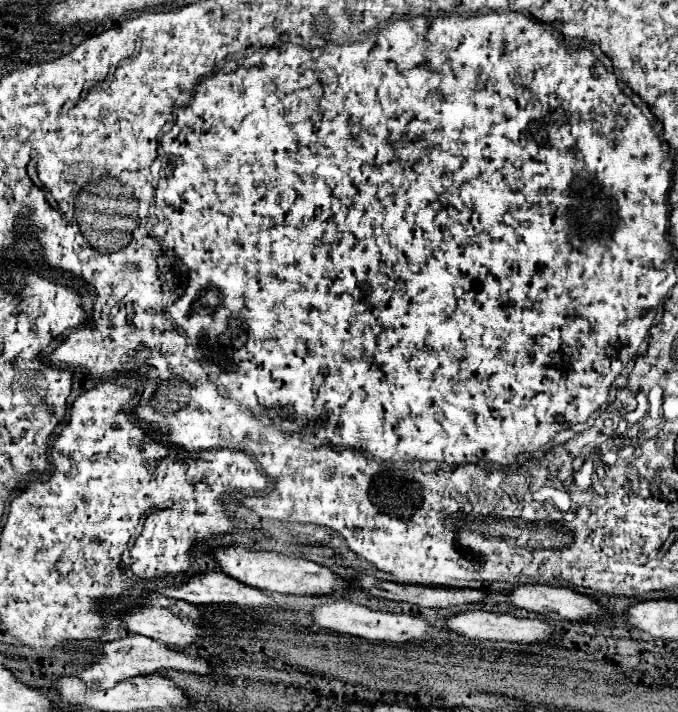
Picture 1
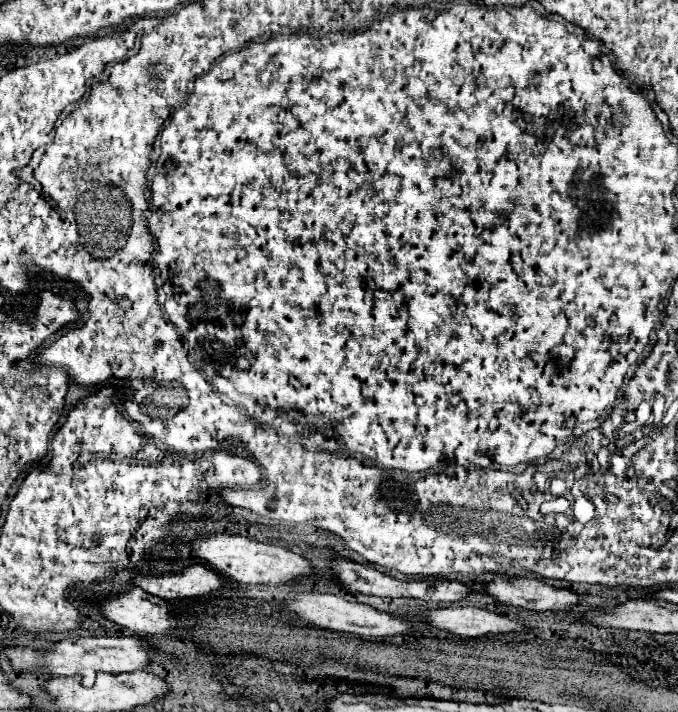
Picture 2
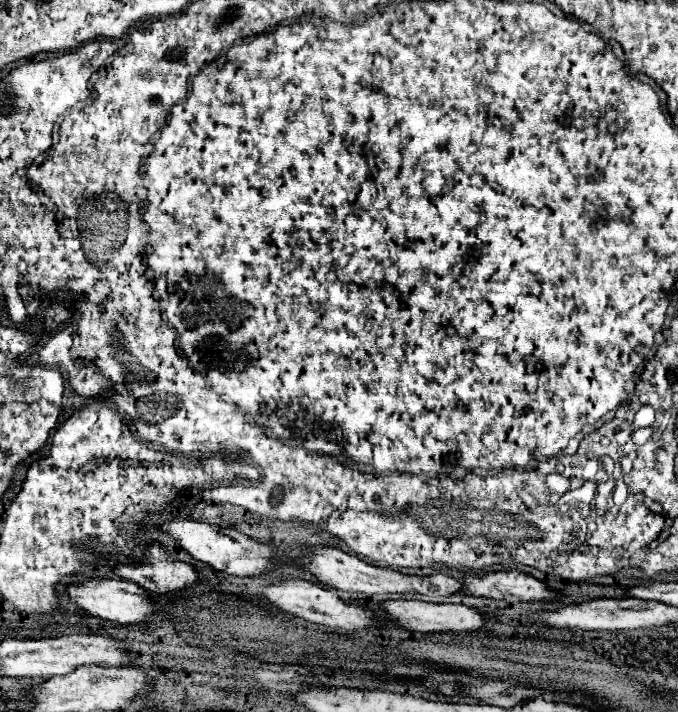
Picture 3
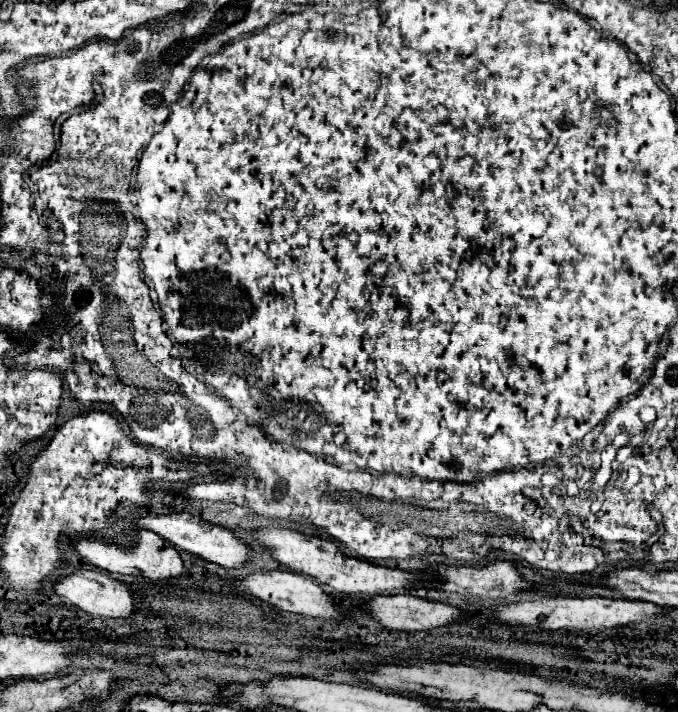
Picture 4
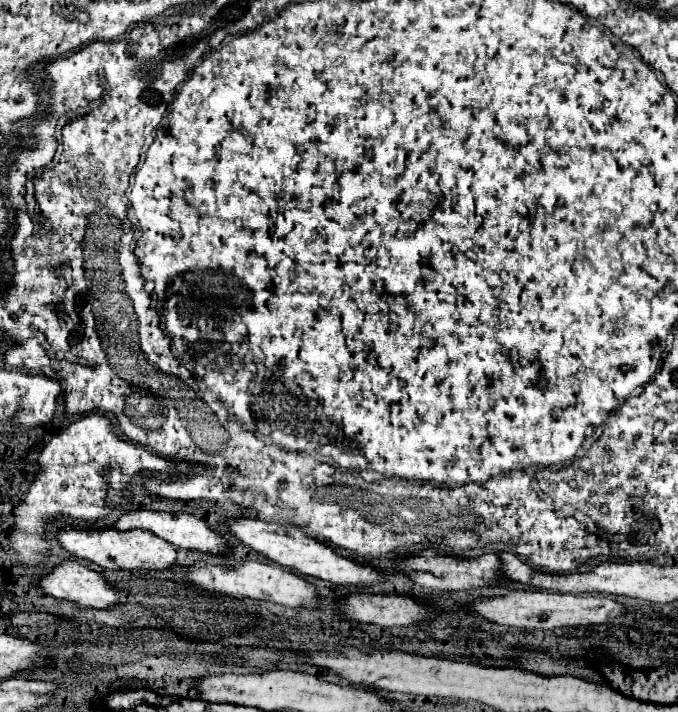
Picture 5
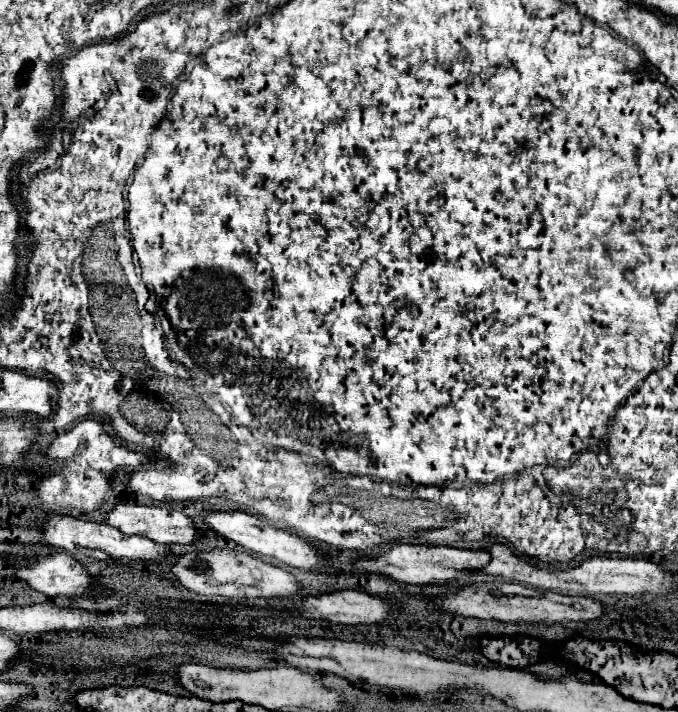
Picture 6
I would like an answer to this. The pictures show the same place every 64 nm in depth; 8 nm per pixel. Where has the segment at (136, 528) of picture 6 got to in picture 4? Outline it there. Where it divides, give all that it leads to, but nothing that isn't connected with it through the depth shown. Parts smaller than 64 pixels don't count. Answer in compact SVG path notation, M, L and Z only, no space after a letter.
M182 512L182 514L148 514L148 516L138 518L136 526L144 528L144 530L152 530L154 534L158 534L164 540L168 540L170 544L174 544L176 548L182 548L204 560L216 562L224 568L242 568L248 560L248 550L246 550L244 540L236 538L232 532L228 532L220 526L214 526L214 524L210 524L198 516L186 514L186 512Z

